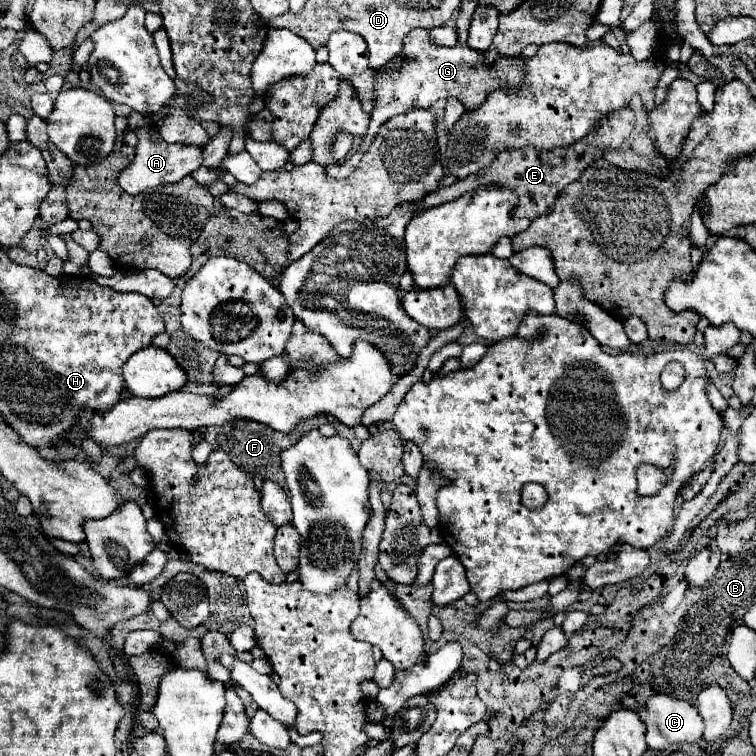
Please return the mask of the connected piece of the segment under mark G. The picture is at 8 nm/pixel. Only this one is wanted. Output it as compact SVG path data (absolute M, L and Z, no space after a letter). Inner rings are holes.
M412 29L402 41L404 65L376 71L376 89L372 93L372 99L374 99L376 105L374 105L372 115L370 115L368 133L364 135L360 147L354 151L350 161L346 161L342 167L332 167L332 165L324 167L330 177L334 177L334 179L348 177L354 171L354 167L358 165L358 159L370 147L370 143L372 143L376 131L380 129L380 125L386 119L394 117L394 115L402 115L402 113L408 113L408 111L420 109L420 107L428 109L428 107L432 107L432 103L449 97L458 97L458 99L464 101L466 109L474 109L480 103L484 103L488 93L492 93L496 89L502 89L506 85L510 85L510 87L522 85L524 59L520 59L520 57L504 57L496 65L484 65L482 63L484 53L474 51L468 45L436 47L430 41L428 33L430 33L428 29Z

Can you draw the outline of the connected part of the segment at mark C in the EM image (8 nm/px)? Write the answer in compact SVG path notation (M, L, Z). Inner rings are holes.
M664 693L646 701L644 725L650 749L666 749L672 743L694 743L704 731L704 721L694 705Z

